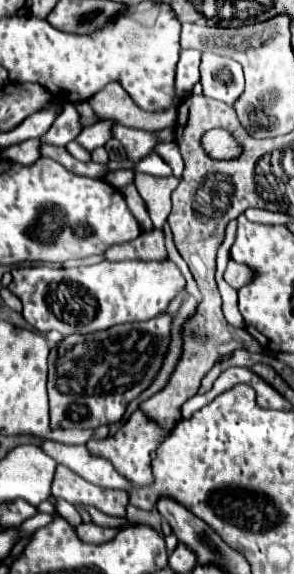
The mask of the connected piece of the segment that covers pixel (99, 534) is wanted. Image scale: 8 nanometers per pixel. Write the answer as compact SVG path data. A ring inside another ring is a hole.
M88 522L88 524L80 524L80 526L76 528L76 534L78 534L80 540L84 540L84 542L104 544L104 542L112 540L112 538L114 538L120 530L124 530L126 526L128 526L128 522L122 524L122 526L118 526L118 528L102 528L102 526L94 524L94 522Z

